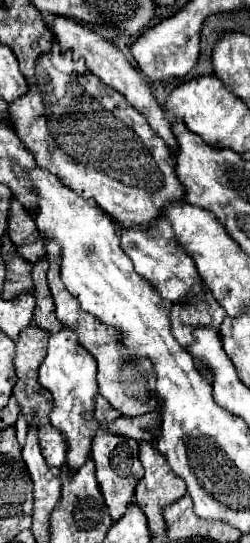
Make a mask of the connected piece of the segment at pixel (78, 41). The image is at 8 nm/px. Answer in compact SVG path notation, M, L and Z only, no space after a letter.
M55 16L55 18L53 18L53 32L55 32L55 36L57 36L59 44L61 44L61 50L71 50L71 52L73 52L73 60L83 58L83 60L87 62L87 68L89 68L101 82L105 82L107 86L111 86L111 88L115 88L117 92L121 92L121 94L125 96L125 100L127 100L135 110L139 110L139 112L147 118L147 122L149 122L149 126L153 128L153 132L155 132L159 138L163 138L165 144L167 144L171 150L175 150L175 152L179 150L177 140L175 140L175 134L171 132L171 124L169 124L169 120L165 118L165 110L159 106L157 98L153 96L153 92L151 92L151 88L149 88L149 82L143 78L143 74L141 74L139 70L135 70L135 68L127 62L127 58L125 58L109 40L105 40L105 38L101 38L99 34L95 34L95 32L91 32L91 30L87 30L87 28L75 24L75 22L71 22L71 20L67 20L67 18L61 18L61 16Z

